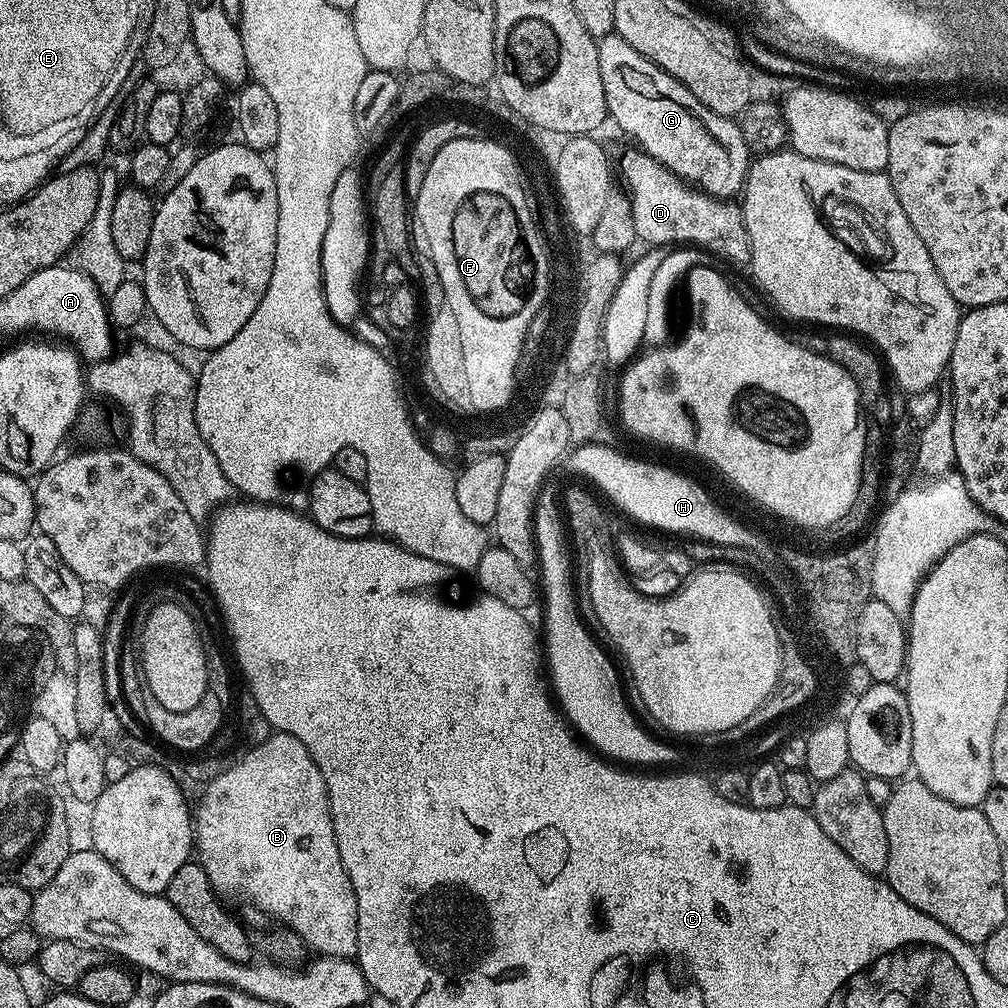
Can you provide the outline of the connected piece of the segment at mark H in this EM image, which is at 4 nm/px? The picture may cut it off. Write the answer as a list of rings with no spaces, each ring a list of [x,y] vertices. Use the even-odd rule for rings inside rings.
[[[589,442],[573,447],[567,460],[578,475],[593,480],[618,507],[642,524],[654,526],[665,533],[671,528],[686,528],[718,542],[748,544],[752,540],[744,528],[718,514],[718,510],[694,484],[670,472],[658,470],[652,460],[638,460],[618,451],[619,449],[608,447],[604,442]]]

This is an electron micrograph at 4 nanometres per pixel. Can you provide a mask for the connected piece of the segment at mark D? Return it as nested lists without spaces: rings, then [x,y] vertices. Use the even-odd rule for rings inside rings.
[[[644,164],[630,165],[624,176],[632,187],[630,207],[634,230],[641,241],[645,240],[645,245],[699,246],[709,253],[717,252],[732,260],[749,259],[744,214],[739,207],[723,207],[720,205],[723,203],[712,201],[707,195],[684,187],[679,179],[659,164]]]

